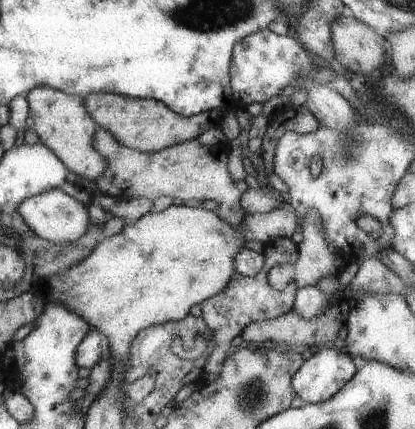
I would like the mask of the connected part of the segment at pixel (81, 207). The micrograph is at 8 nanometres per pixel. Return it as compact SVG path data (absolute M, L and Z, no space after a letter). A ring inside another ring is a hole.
M59 188L50 189L50 191L28 199L22 203L18 211L28 225L36 231L36 235L52 243L70 243L70 241L82 239L90 231L93 219L88 204Z

